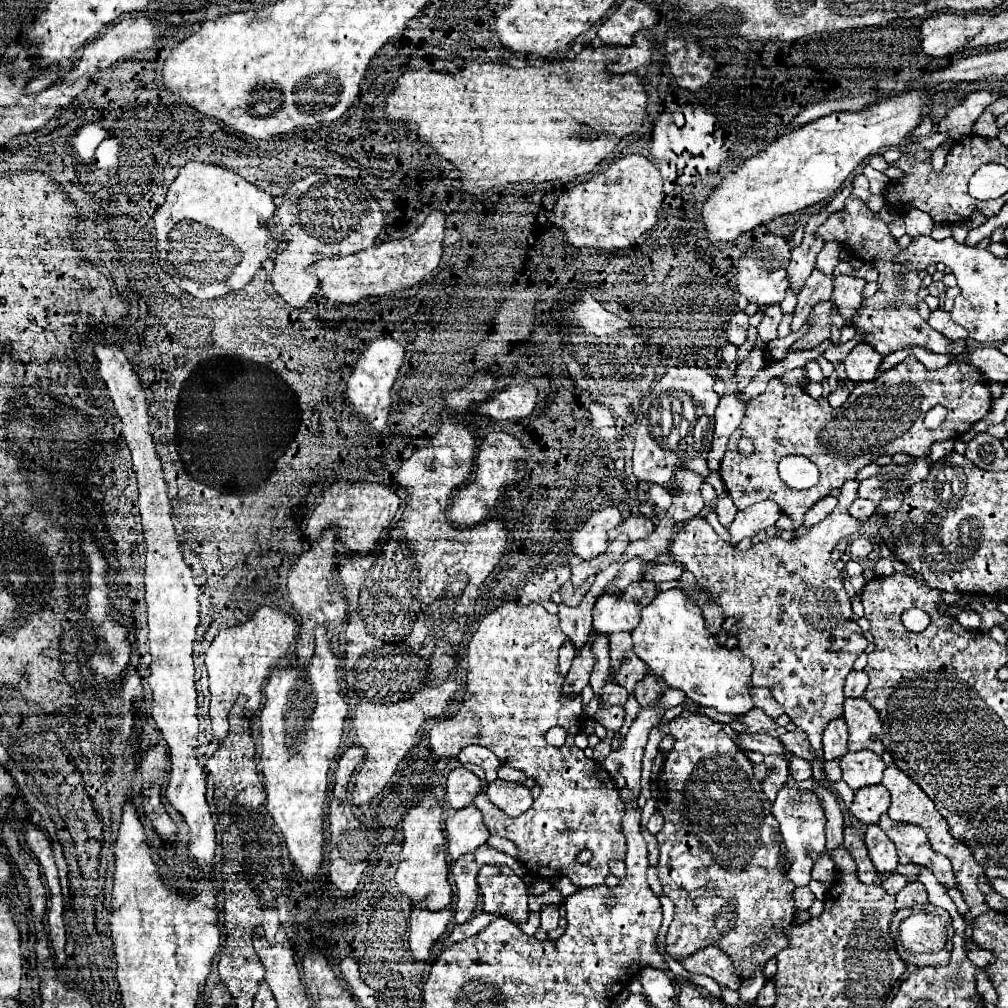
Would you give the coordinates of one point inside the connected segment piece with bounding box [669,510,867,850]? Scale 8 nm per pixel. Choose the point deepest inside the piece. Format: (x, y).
(796, 625)

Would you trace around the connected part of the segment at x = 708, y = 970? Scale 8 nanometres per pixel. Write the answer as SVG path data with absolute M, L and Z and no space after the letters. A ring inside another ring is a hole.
M715 946L701 948L701 952L695 952L689 958L683 958L681 964L687 972L705 974L705 976L713 978L717 984L723 984L731 990L737 990L741 986L741 978L735 976L731 958L725 956L725 952Z

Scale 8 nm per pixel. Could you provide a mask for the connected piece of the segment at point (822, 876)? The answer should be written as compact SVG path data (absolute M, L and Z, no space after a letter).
M823 854L821 858L817 856L815 858L815 866L813 866L813 872L811 876L815 880L819 880L821 884L824 884L825 888L829 890L832 886L835 864L829 854Z

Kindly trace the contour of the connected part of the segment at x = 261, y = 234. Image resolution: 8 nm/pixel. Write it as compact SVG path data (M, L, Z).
M193 160L179 170L175 182L167 190L165 204L155 210L153 222L159 234L163 234L163 230L175 228L175 224L183 224L183 220L191 220L191 224L203 222L205 226L213 226L225 236L235 236L235 240L259 240L269 242L267 246L273 246L271 242L277 238L267 228L267 224L273 218L275 210L277 206L273 202L273 196L263 188L243 180L227 168Z

